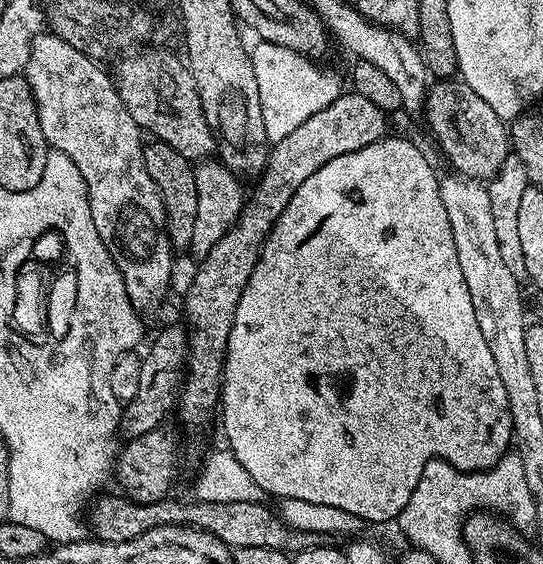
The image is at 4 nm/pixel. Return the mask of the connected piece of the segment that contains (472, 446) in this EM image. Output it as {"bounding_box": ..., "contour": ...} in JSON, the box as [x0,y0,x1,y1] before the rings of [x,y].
{"bounding_box":[219,134,513,524],"contour":[[[387,134],[379,142],[371,142],[371,146],[363,146],[363,150],[355,150],[351,154],[343,154],[339,158],[331,158],[327,166],[319,166],[311,178],[299,186],[299,190],[287,202],[287,210],[283,210],[275,226],[269,231],[269,237],[261,248],[261,256],[257,259],[255,270],[239,298],[239,306],[235,310],[235,322],[231,326],[231,338],[225,351],[225,370],[221,381],[221,399],[219,401],[219,420],[225,427],[225,440],[228,451],[239,458],[243,470],[251,474],[251,478],[270,497],[277,496],[281,500],[299,498],[299,502],[319,502],[319,506],[336,506],[338,510],[347,510],[347,514],[355,514],[355,518],[363,518],[365,522],[389,524],[396,521],[397,515],[407,506],[407,498],[411,498],[411,490],[415,490],[415,482],[419,482],[419,474],[423,474],[423,466],[432,460],[445,460],[464,472],[482,472],[501,461],[502,456],[510,451],[513,439],[513,423],[511,410],[507,402],[507,390],[503,390],[503,382],[499,379],[499,370],[495,367],[495,357],[483,338],[483,330],[479,330],[479,321],[475,318],[475,306],[471,306],[471,294],[467,290],[467,281],[463,279],[463,269],[459,267],[459,258],[455,254],[455,238],[451,238],[451,222],[447,222],[447,206],[443,206],[439,172],[429,165],[429,160],[409,140],[401,136]]]}

